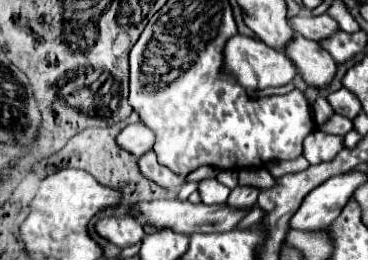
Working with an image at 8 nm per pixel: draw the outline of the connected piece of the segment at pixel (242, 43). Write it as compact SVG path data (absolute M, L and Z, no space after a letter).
M233 35L225 43L225 53L223 53L223 73L231 75L237 79L237 83L245 89L265 89L265 87L277 87L277 85L287 85L295 75L293 63L287 59L285 53L273 51L265 43L253 37L245 35Z

